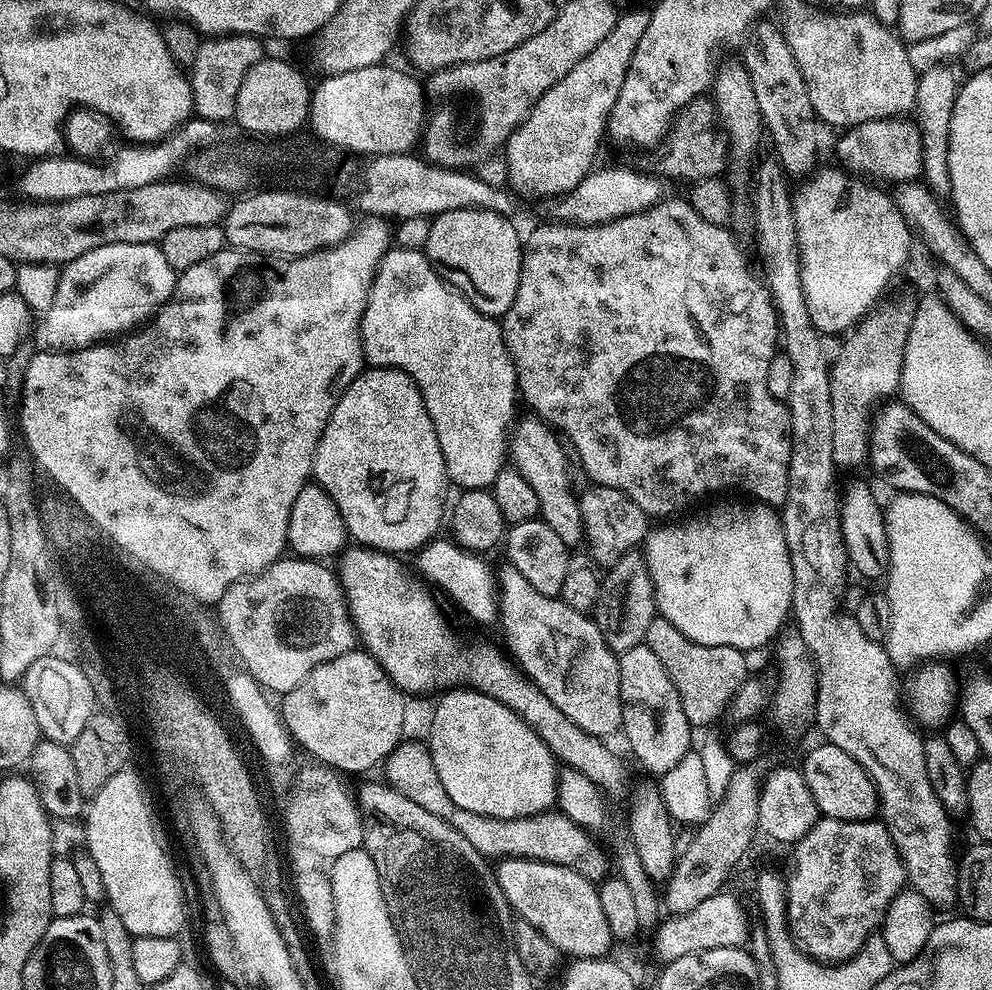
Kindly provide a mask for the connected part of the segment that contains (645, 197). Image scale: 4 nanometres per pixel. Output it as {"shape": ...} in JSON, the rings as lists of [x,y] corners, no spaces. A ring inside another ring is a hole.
{"shape":[[[600,168],[589,172],[574,190],[567,193],[559,201],[560,212],[565,221],[574,224],[605,224],[617,220],[631,213],[638,213],[642,209],[657,203],[663,195],[657,178],[650,178],[640,172],[626,168]]]}

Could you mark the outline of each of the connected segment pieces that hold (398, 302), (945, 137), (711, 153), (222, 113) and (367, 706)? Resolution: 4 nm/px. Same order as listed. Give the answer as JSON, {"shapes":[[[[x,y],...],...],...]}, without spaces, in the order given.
{"shapes":[[[[393,246],[380,259],[380,265],[376,268],[376,277],[372,279],[372,289],[368,291],[368,305],[360,323],[360,341],[362,342],[364,359],[371,367],[402,370],[418,386],[418,390],[422,394],[422,402],[426,406],[426,414],[430,414],[430,422],[434,422],[434,434],[438,434],[438,446],[442,446],[442,458],[446,462],[449,481],[455,487],[457,484],[457,489],[460,490],[491,489],[494,478],[498,478],[501,468],[506,464],[506,437],[509,435],[510,427],[517,415],[515,412],[516,404],[518,405],[516,371],[504,345],[504,336],[500,333],[499,323],[491,316],[484,316],[481,312],[476,312],[474,306],[470,306],[470,302],[465,296],[461,296],[456,289],[449,288],[443,278],[436,273],[436,269],[432,267],[423,251],[415,252]]],[[[937,62],[921,71],[916,78],[915,122],[920,127],[922,138],[922,173],[923,183],[927,184],[937,194],[951,193],[950,166],[948,165],[948,143],[950,142],[950,118],[954,110],[958,79],[948,69],[949,65]]],[[[697,98],[683,105],[675,113],[674,123],[662,140],[664,149],[656,160],[659,175],[687,182],[719,177],[724,160],[726,164],[726,144],[719,131],[712,132],[712,124],[714,128],[714,106],[709,99]]],[[[216,34],[201,39],[198,58],[194,58],[190,65],[192,106],[199,119],[221,122],[220,120],[231,121],[235,117],[238,86],[242,86],[242,78],[246,78],[249,70],[259,60],[265,59],[264,44],[261,37],[239,34]]],[[[353,650],[318,666],[294,690],[283,693],[284,705],[278,711],[288,730],[289,737],[313,756],[313,761],[327,766],[337,773],[368,772],[372,767],[383,765],[389,754],[405,739],[405,693],[397,688],[386,670],[367,650]]]]}

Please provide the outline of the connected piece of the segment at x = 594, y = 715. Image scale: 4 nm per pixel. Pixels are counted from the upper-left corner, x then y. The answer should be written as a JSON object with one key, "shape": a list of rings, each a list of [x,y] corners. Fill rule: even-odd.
{"shape":[[[507,562],[501,564],[500,569],[495,569],[494,581],[498,589],[498,621],[508,643],[507,655],[528,679],[534,681],[538,690],[542,690],[542,694],[546,694],[546,698],[550,698],[550,702],[554,702],[554,706],[574,722],[574,726],[582,726],[582,730],[591,736],[609,738],[615,732],[617,735],[624,722],[620,701],[620,661],[617,653],[606,646],[595,619],[578,610],[570,610],[570,606],[558,598],[538,594],[538,590],[522,578],[518,566]]]}

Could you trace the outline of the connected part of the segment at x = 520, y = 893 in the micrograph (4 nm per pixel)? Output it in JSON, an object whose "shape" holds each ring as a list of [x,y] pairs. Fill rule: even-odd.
{"shape":[[[512,857],[501,861],[495,874],[513,911],[549,938],[550,942],[559,948],[561,955],[573,959],[603,959],[611,953],[609,950],[614,946],[612,931],[606,921],[606,914],[602,911],[599,889],[593,881],[566,866]]]}

